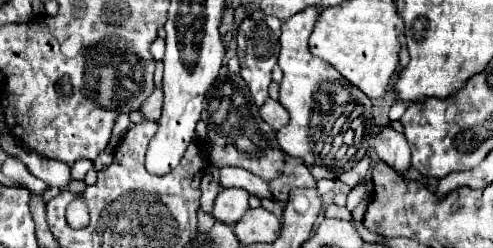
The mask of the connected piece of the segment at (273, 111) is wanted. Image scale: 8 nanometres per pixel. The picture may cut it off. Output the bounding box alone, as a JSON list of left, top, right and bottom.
[260,99,288,129]

